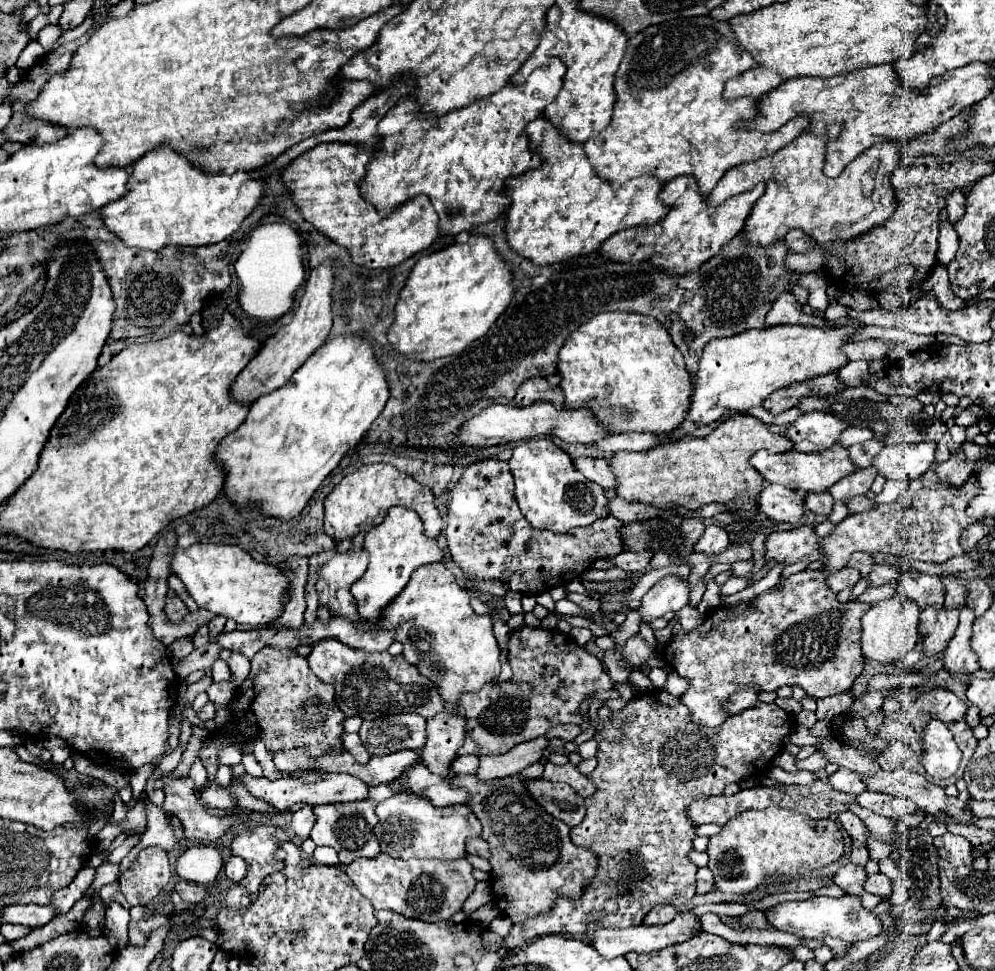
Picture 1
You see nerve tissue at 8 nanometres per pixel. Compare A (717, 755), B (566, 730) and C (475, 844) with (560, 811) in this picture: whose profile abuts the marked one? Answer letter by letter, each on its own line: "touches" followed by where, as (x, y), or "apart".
A: touches (584, 815)
B: apart
C: apart

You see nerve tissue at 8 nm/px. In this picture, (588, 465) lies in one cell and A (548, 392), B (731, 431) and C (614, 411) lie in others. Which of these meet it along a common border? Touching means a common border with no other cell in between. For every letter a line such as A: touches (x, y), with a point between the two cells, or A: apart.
A: apart
B: touches (613, 473)
C: apart

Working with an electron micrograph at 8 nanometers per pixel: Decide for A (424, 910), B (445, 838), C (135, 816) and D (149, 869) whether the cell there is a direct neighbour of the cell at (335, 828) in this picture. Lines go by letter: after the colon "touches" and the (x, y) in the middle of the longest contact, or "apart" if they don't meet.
A: touches (362, 856)
B: touches (378, 820)
C: apart
D: apart

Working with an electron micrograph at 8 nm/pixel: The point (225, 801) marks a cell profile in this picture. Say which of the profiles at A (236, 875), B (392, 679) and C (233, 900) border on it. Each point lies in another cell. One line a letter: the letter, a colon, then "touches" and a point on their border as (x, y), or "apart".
A: apart
B: touches (327, 683)
C: apart

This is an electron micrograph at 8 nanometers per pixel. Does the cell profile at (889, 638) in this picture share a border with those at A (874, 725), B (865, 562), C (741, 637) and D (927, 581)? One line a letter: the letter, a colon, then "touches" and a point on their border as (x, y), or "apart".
A: apart
B: apart
C: touches (861, 633)
D: touches (909, 600)

